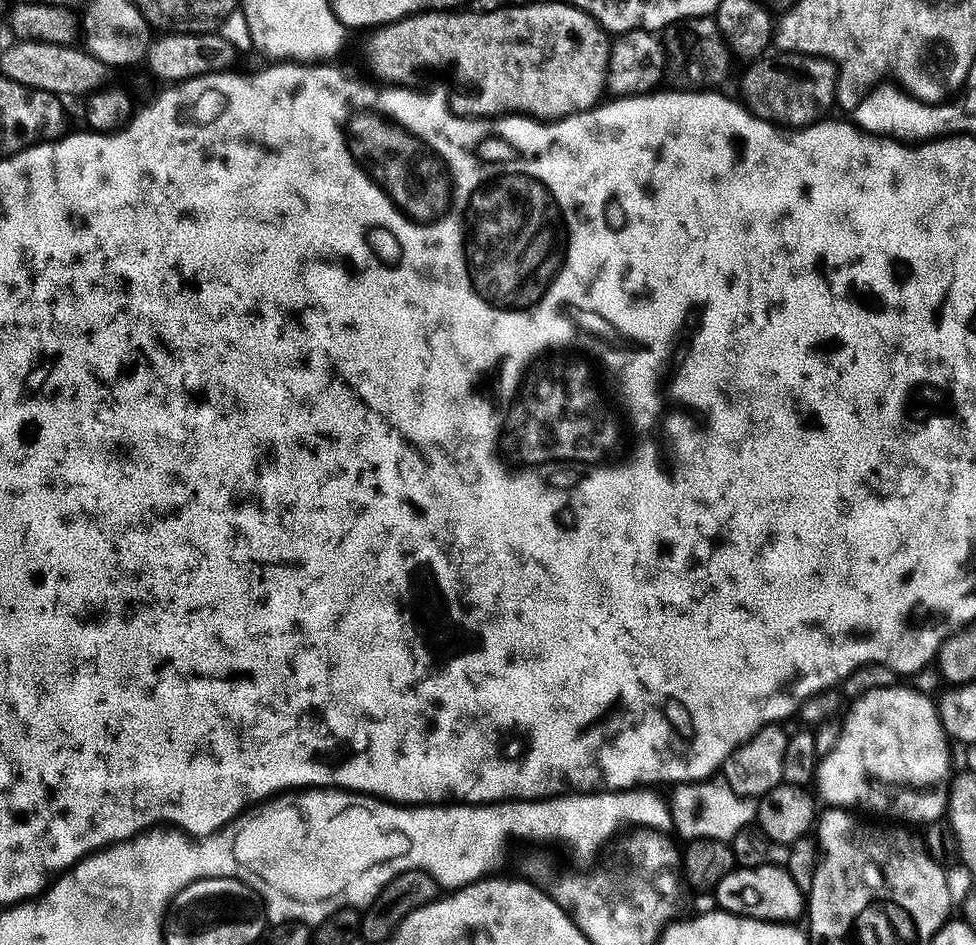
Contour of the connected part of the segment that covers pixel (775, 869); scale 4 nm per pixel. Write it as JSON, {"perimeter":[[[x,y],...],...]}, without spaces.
{"perimeter":[[[763,864],[749,868],[737,866],[732,869],[714,889],[716,908],[735,916],[745,916],[751,920],[770,920],[773,922],[796,922],[806,912],[805,889],[790,878],[787,867],[778,864]]]}

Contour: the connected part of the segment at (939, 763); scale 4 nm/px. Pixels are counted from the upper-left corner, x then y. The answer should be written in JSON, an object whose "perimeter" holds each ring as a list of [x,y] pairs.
{"perimeter":[[[897,682],[878,690],[866,690],[866,694],[855,697],[847,705],[834,750],[819,757],[814,792],[821,801],[825,800],[825,805],[833,808],[865,808],[868,812],[881,812],[884,815],[881,817],[896,822],[927,826],[937,823],[948,810],[948,788],[954,775],[952,752],[948,749],[950,738],[940,721],[937,701],[929,693],[919,692],[915,686],[903,688],[902,684]]]}

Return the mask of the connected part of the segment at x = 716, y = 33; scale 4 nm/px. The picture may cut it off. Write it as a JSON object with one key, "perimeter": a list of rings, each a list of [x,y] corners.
{"perimeter":[[[695,16],[679,20],[663,29],[664,75],[676,90],[712,90],[728,76],[734,53],[712,16]]]}

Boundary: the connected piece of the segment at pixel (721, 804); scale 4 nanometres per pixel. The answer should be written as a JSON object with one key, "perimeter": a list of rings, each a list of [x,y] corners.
{"perimeter":[[[722,778],[695,780],[689,784],[678,784],[667,797],[668,809],[672,815],[672,828],[681,836],[681,841],[726,840],[731,842],[756,819],[757,801],[751,796],[740,796],[730,790]]]}

